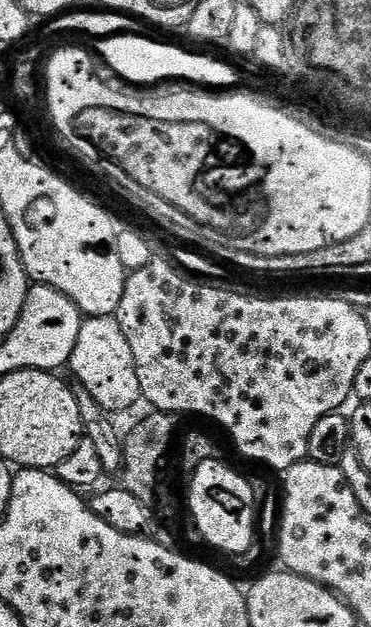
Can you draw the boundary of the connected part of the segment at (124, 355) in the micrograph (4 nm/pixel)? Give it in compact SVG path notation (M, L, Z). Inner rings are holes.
M96 316L83 321L80 336L76 336L76 348L72 348L68 370L78 377L77 385L88 388L92 400L107 412L126 410L142 398L132 348L128 348L128 336L124 336L124 328L120 328L117 317Z

